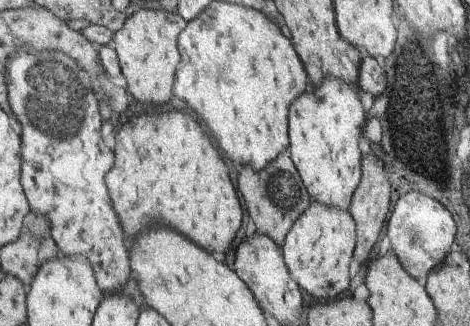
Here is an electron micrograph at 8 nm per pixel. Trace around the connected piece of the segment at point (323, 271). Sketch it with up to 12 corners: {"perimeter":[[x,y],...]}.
{"perimeter":[[312,201],[283,245],[317,299],[349,289],[349,209]]}

